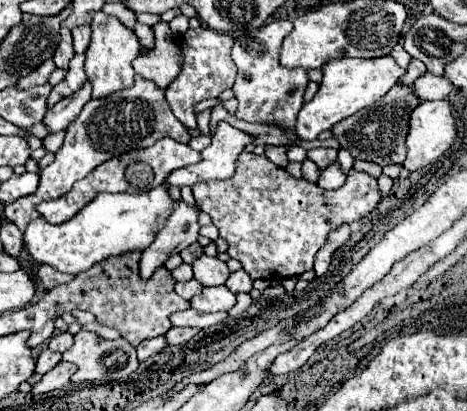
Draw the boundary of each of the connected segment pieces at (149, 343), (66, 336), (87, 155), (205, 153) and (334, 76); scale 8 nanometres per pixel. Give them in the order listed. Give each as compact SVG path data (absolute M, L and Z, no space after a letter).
M160 336L160 338L148 338L148 340L144 340L136 350L138 350L138 360L142 362L142 360L146 360L146 358L150 358L152 354L156 354L156 352L160 352L162 348L166 346L166 338L164 336Z
M62 332L58 336L52 336L48 342L48 348L54 352L66 352L74 344L74 336L70 332Z
M136 76L136 82L132 88L114 92L114 96L108 96L106 100L90 100L82 108L76 120L66 128L64 146L58 150L54 162L40 170L38 190L30 196L18 198L12 204L8 204L4 208L4 216L8 220L14 220L18 228L24 230L24 226L30 220L40 218L40 212L36 210L40 202L52 200L56 196L64 196L76 180L88 176L102 162L130 150L152 146L158 138L164 138L164 136L170 136L176 142L184 142L184 144L190 140L190 134L184 128L184 124L176 116L172 116L170 106L164 98L164 90L158 90L154 82Z
M220 122L216 126L210 146L206 146L200 152L202 160L198 164L174 170L164 180L164 186L182 188L182 186L194 186L198 182L206 182L206 180L230 178L234 174L234 162L248 142L252 142L252 138L248 134L232 128L226 122Z
M392 56L384 58L342 58L334 60L330 64L324 64L324 78L320 82L320 90L316 96L304 104L304 108L298 112L298 122L296 122L296 136L304 142L312 142L318 138L322 130L330 130L334 124L340 120L352 116L354 112L362 110L364 106L376 102L382 94L386 94L404 74L404 68L400 68Z

